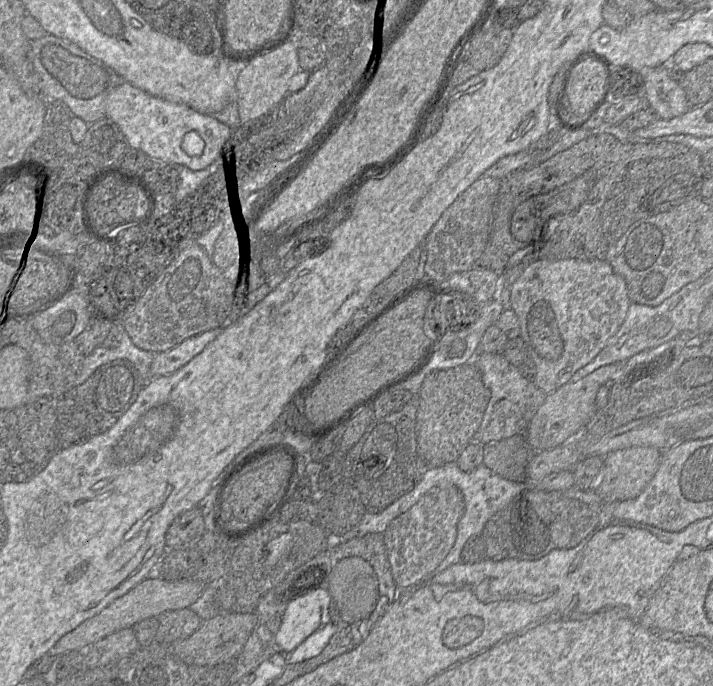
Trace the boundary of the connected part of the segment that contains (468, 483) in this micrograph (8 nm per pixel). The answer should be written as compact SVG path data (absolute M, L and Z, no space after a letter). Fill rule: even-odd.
M456 462L447 463L438 467L432 467L411 491L400 497L381 512L366 512L360 522L353 529L340 537L332 537L333 543L343 543L352 538L363 537L371 533L384 533L392 520L413 507L420 500L420 498L433 487L452 484L456 486L463 495L465 512L457 524L455 543L444 560L433 571L431 574L431 576L433 576L453 564L462 562L461 553L466 542L473 536L481 535L485 524L495 513L505 508L520 493L535 487L538 483L539 482L528 481L516 483L504 479L482 464L470 472L462 471Z

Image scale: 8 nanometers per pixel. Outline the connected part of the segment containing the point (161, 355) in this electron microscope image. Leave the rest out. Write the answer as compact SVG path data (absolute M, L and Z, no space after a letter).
M215 328L192 336L167 351L155 353L151 364L151 376L165 376L179 370L198 355L209 343L222 332Z

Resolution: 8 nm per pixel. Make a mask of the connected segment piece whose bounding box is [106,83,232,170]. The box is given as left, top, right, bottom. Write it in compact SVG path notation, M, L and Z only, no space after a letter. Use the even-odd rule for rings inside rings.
M130 83L118 86L108 96L106 117L119 126L130 148L144 152L158 161L160 167L184 165L192 170L212 167L226 150L232 129L211 115L153 96Z

